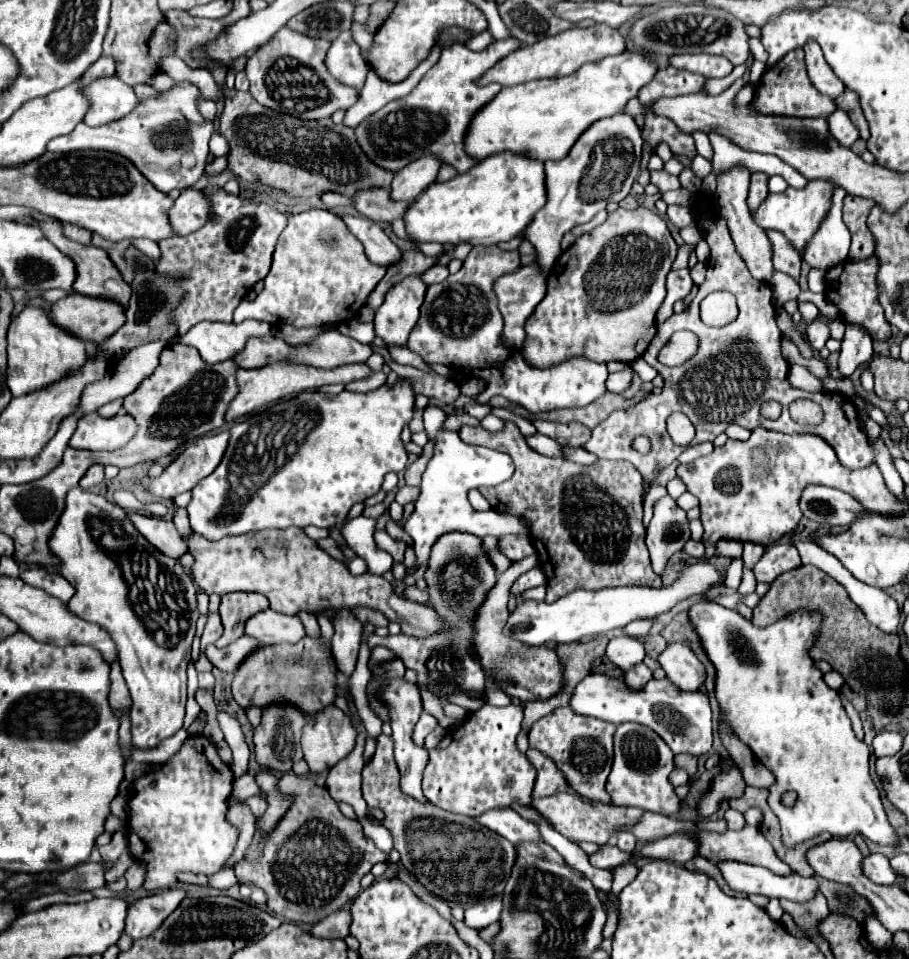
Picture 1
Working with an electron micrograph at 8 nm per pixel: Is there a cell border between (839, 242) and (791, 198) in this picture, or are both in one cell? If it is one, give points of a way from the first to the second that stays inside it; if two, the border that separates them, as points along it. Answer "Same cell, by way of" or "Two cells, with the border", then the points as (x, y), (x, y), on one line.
Two cells, with the border (805, 248), (812, 235), (820, 228), (823, 220), (827, 218), (827, 214), (829, 214), (831, 209), (832, 198)

